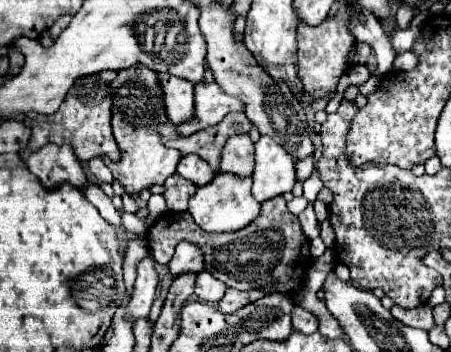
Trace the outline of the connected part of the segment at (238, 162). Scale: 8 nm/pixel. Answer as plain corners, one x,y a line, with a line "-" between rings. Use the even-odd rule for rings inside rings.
236,134
228,138
222,150
220,172
232,172
238,176
250,176
254,170
254,142
248,134

